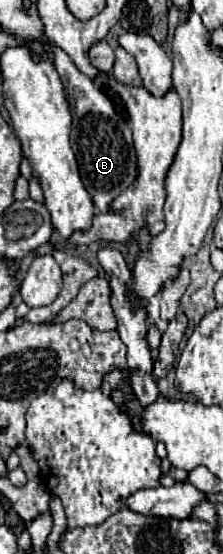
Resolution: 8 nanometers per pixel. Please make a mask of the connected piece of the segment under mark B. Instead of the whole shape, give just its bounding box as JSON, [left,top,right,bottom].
[52,45,138,213]

